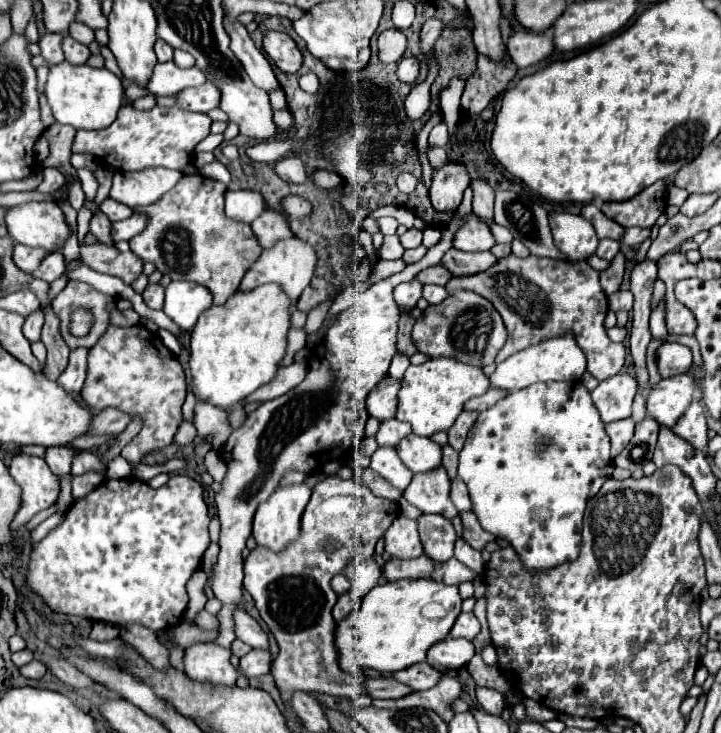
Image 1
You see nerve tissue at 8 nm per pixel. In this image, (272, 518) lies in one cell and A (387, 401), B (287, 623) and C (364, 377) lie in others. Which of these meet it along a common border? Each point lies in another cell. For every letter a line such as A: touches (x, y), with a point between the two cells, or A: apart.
A: apart
B: touches (299, 530)
C: touches (257, 508)

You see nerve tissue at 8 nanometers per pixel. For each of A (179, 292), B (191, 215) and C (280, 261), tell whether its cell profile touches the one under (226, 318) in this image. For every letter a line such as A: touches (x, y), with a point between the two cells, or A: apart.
A: touches (199, 316)
B: touches (226, 301)
C: touches (271, 283)

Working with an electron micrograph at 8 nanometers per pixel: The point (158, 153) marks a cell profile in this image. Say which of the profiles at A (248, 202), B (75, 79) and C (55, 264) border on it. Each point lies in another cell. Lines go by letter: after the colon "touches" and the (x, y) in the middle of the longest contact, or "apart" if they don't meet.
A: apart
B: touches (103, 127)
C: apart

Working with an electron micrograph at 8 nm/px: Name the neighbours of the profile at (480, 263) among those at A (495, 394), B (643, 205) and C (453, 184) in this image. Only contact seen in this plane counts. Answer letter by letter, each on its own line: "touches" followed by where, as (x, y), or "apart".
A: apart
B: apart
C: apart

